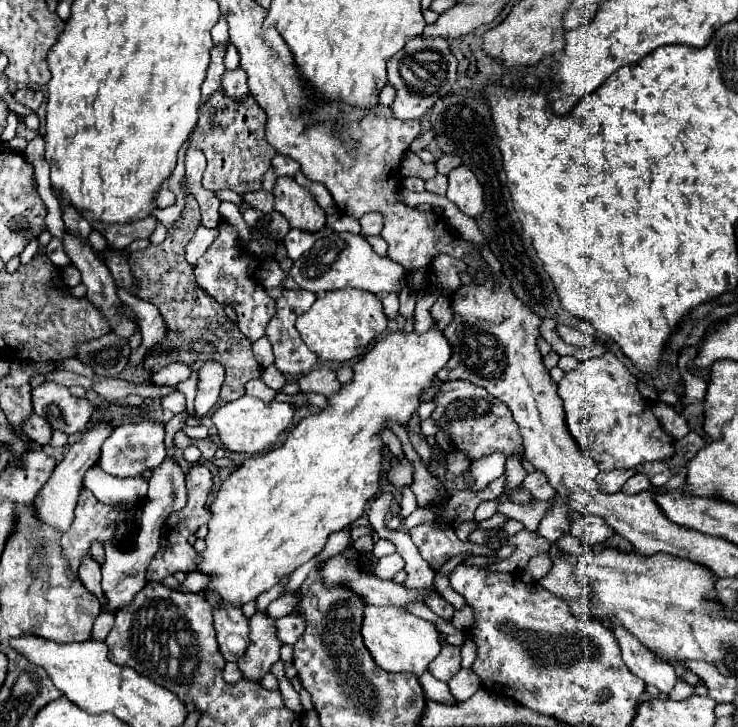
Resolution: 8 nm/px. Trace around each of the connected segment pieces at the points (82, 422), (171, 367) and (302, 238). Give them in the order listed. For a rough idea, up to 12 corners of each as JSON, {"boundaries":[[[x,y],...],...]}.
{"boundaries":[[[47,382],[33,390],[33,410],[73,436],[97,408],[69,388]],[[171,362],[153,372],[151,382],[175,384],[193,372],[185,362]],[[289,230],[287,256],[299,260],[323,232]]]}

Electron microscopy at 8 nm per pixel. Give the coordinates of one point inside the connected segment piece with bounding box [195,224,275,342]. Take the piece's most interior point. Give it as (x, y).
(218, 271)

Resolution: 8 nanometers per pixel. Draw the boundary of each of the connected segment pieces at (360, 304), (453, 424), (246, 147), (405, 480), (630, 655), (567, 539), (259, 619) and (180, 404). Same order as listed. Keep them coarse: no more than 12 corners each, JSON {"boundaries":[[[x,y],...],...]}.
{"boundaries":[[[333,290],[295,322],[321,360],[365,354],[385,332],[381,300]],[[465,380],[441,384],[433,422],[469,460],[523,454],[501,400]],[[217,90],[187,142],[207,190],[261,190],[277,150],[251,94]],[[393,460],[389,480],[401,488],[413,482],[407,460]],[[613,628],[621,656],[645,684],[669,694],[675,668],[653,660],[623,628]],[[565,534],[557,540],[557,546],[563,552],[585,552],[581,544],[571,534]],[[257,610],[249,646],[237,660],[243,678],[261,680],[279,660],[275,620]],[[174,392],[161,400],[173,414],[186,410],[186,399]]]}

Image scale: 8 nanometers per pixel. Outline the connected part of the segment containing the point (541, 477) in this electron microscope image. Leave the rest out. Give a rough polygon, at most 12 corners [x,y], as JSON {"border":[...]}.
{"border":[[539,470],[527,474],[523,488],[537,500],[553,500],[555,488]]}

